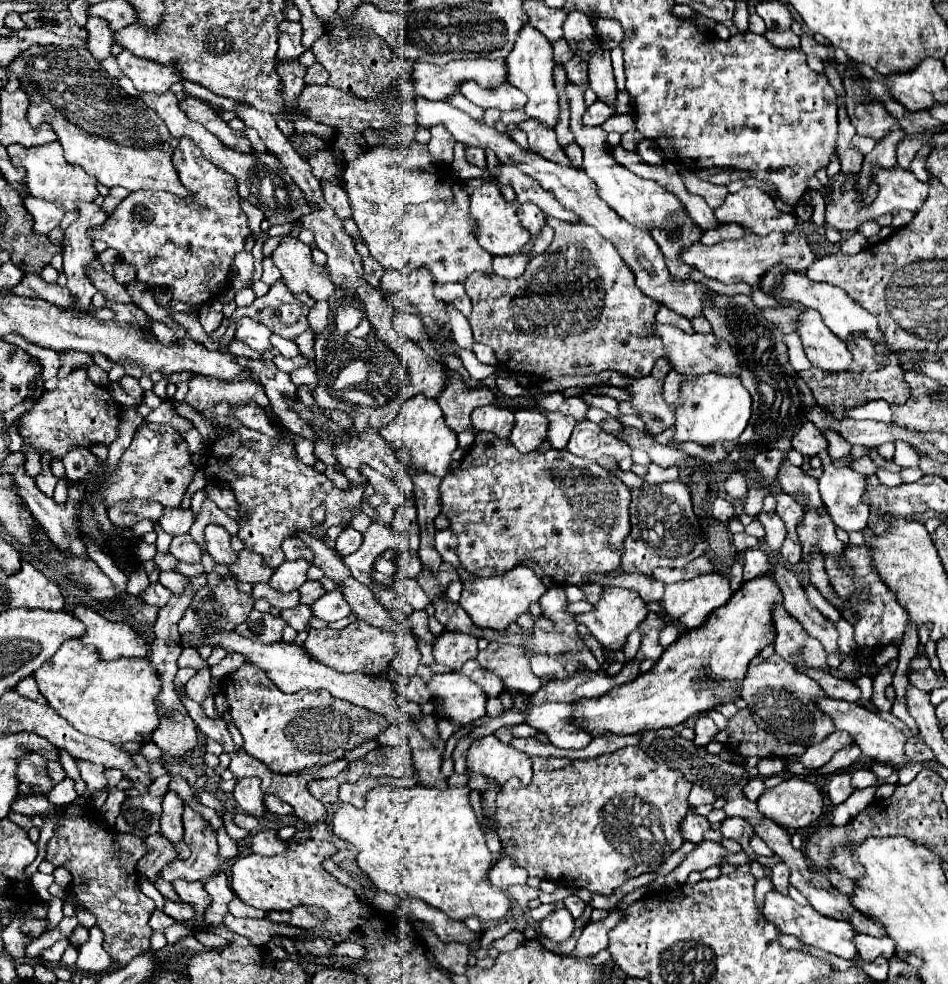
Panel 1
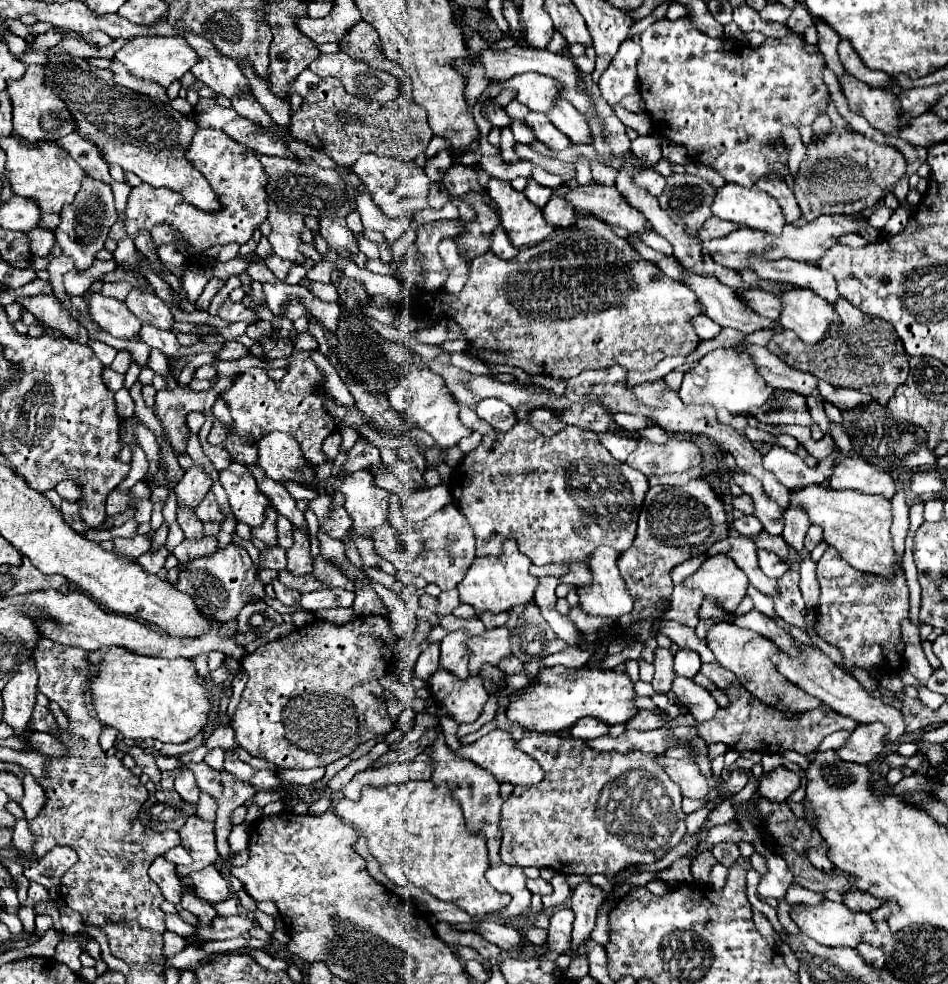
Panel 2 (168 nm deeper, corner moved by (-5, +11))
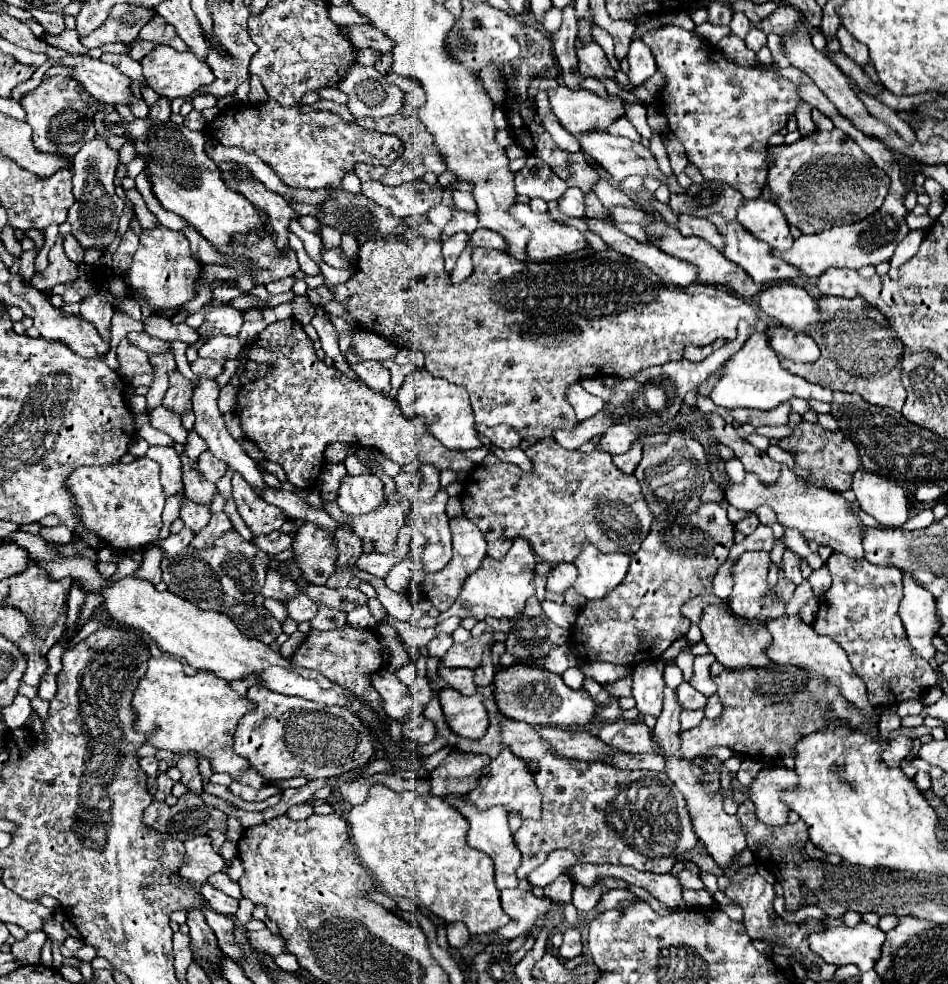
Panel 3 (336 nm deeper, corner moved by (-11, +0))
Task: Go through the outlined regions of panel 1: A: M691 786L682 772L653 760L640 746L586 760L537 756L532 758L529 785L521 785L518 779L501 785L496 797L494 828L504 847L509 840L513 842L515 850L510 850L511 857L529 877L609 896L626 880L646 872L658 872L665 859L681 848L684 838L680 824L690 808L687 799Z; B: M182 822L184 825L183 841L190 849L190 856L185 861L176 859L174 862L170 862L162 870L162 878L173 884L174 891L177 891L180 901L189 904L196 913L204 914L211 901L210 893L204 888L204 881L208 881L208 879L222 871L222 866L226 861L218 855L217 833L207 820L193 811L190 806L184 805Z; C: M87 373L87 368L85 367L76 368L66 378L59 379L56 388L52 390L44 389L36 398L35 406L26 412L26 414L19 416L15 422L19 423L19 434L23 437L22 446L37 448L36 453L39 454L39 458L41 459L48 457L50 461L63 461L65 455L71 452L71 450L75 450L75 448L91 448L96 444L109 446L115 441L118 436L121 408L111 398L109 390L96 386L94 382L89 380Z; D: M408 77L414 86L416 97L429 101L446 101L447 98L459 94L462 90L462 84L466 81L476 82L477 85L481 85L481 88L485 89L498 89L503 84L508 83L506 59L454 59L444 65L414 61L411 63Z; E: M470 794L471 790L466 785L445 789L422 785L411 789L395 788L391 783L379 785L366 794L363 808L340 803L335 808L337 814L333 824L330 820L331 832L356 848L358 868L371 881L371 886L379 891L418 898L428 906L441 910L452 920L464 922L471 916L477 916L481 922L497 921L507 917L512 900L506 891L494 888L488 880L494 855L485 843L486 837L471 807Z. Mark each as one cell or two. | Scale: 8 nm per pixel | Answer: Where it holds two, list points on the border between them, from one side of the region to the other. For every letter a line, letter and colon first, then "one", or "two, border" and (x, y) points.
A: one
B: two, border (203, 881), (188, 881), (180, 878), (172, 883)
C: one
D: one
E: one

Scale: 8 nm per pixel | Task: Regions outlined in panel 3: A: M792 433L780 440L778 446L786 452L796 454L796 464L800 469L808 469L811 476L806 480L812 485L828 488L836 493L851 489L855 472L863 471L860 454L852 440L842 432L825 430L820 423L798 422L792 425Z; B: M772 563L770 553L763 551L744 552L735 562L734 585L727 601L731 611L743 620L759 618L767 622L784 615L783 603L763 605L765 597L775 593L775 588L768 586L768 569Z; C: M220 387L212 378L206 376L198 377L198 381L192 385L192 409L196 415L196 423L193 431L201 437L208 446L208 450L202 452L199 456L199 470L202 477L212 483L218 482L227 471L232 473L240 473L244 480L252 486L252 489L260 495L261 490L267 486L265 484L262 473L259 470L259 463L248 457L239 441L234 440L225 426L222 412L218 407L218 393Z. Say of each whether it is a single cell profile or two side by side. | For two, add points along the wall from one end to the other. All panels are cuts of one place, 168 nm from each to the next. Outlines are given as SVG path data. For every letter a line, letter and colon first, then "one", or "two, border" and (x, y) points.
A: one
B: one
C: two, border (208, 451), (211, 451), (221, 459), (230, 469)

